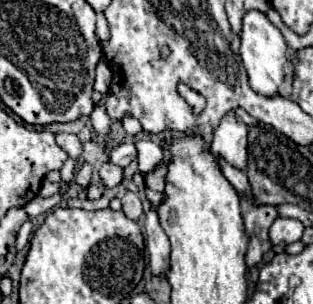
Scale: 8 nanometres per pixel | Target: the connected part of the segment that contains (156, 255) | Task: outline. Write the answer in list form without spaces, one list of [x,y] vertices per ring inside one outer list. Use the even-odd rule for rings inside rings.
[[[152,209],[146,215],[146,250],[150,255],[150,271],[152,275],[164,275],[170,269],[170,241],[160,227],[158,215]]]

